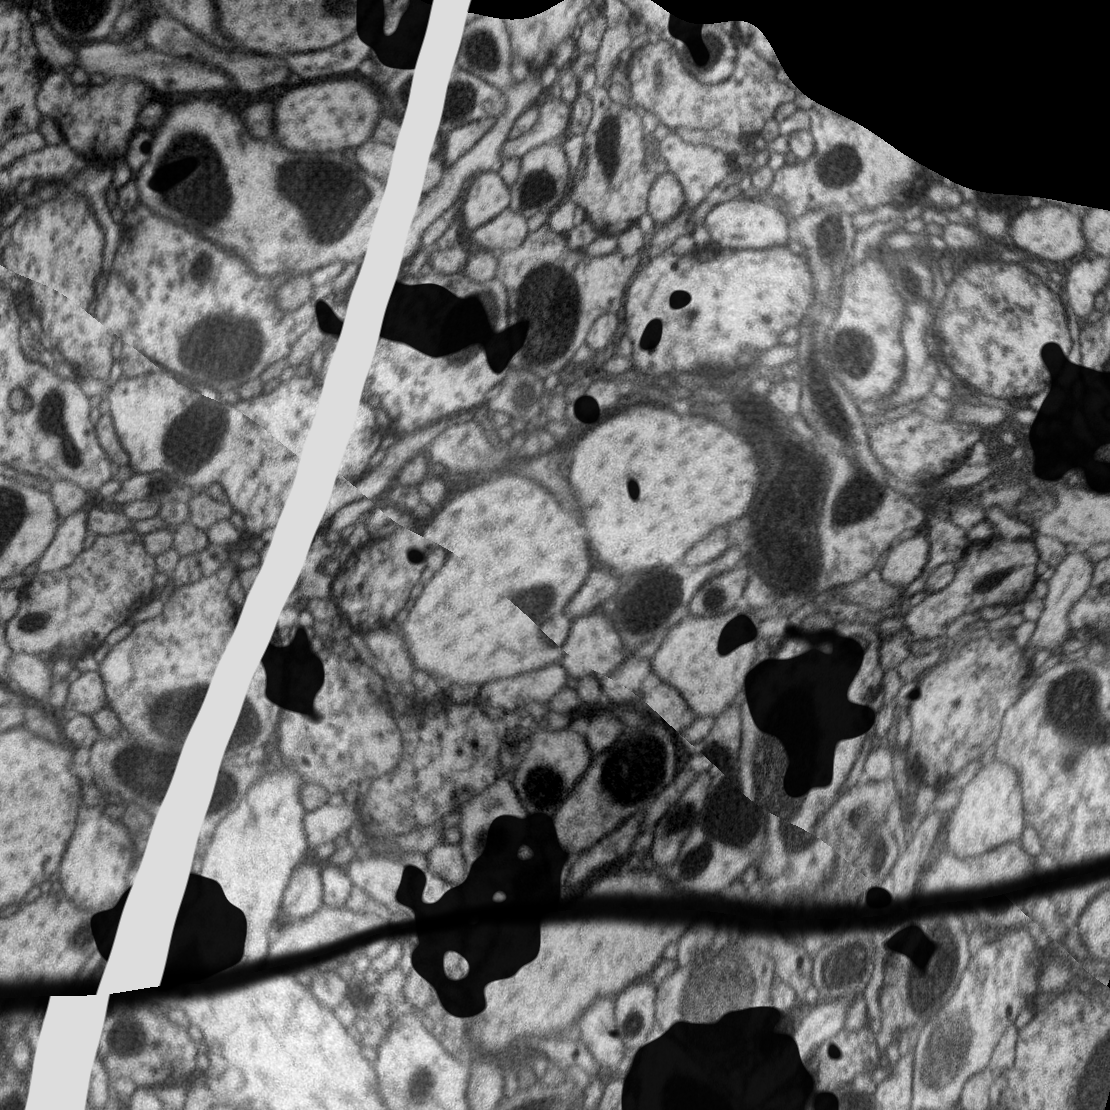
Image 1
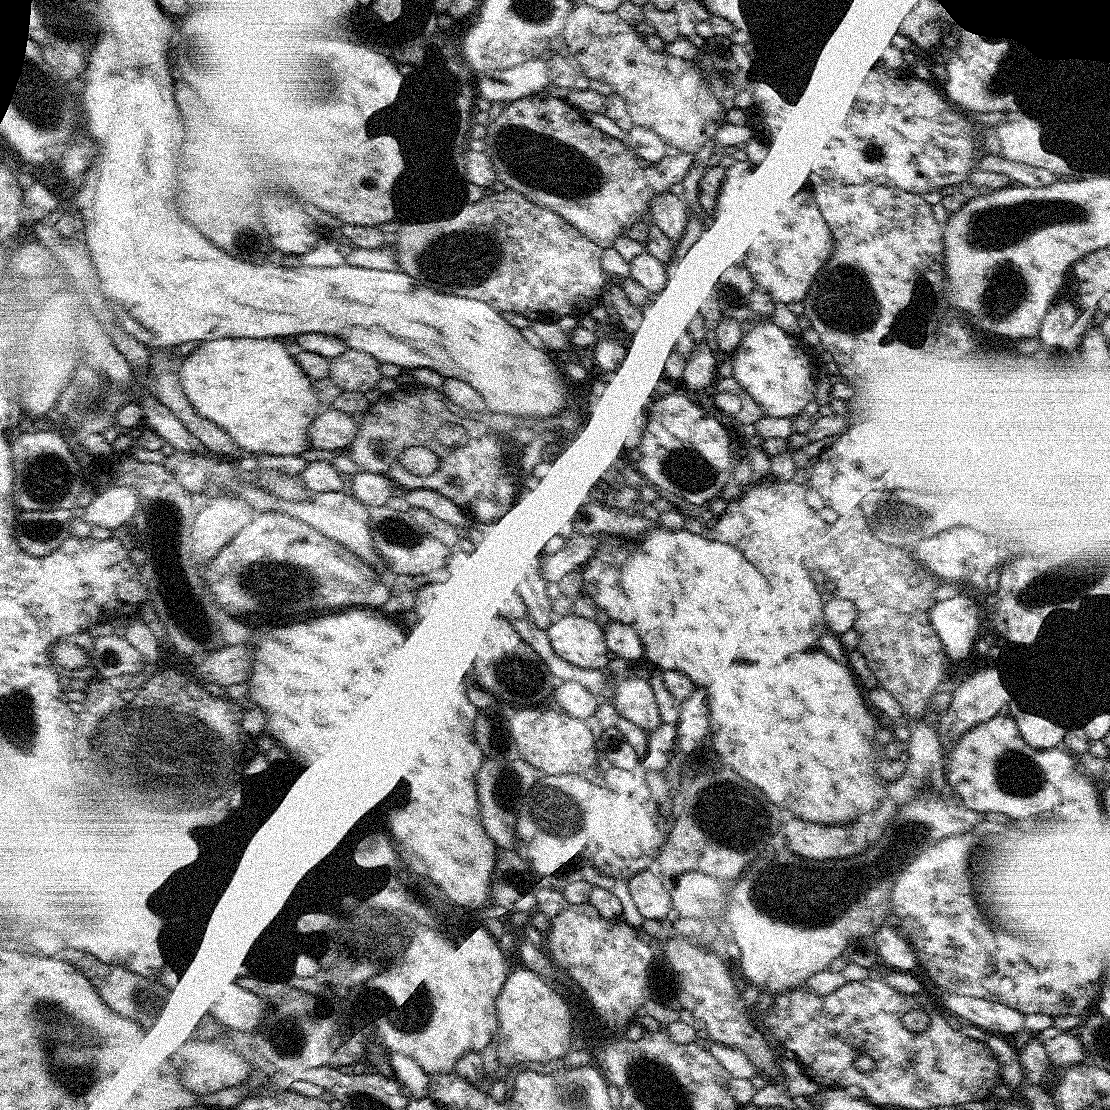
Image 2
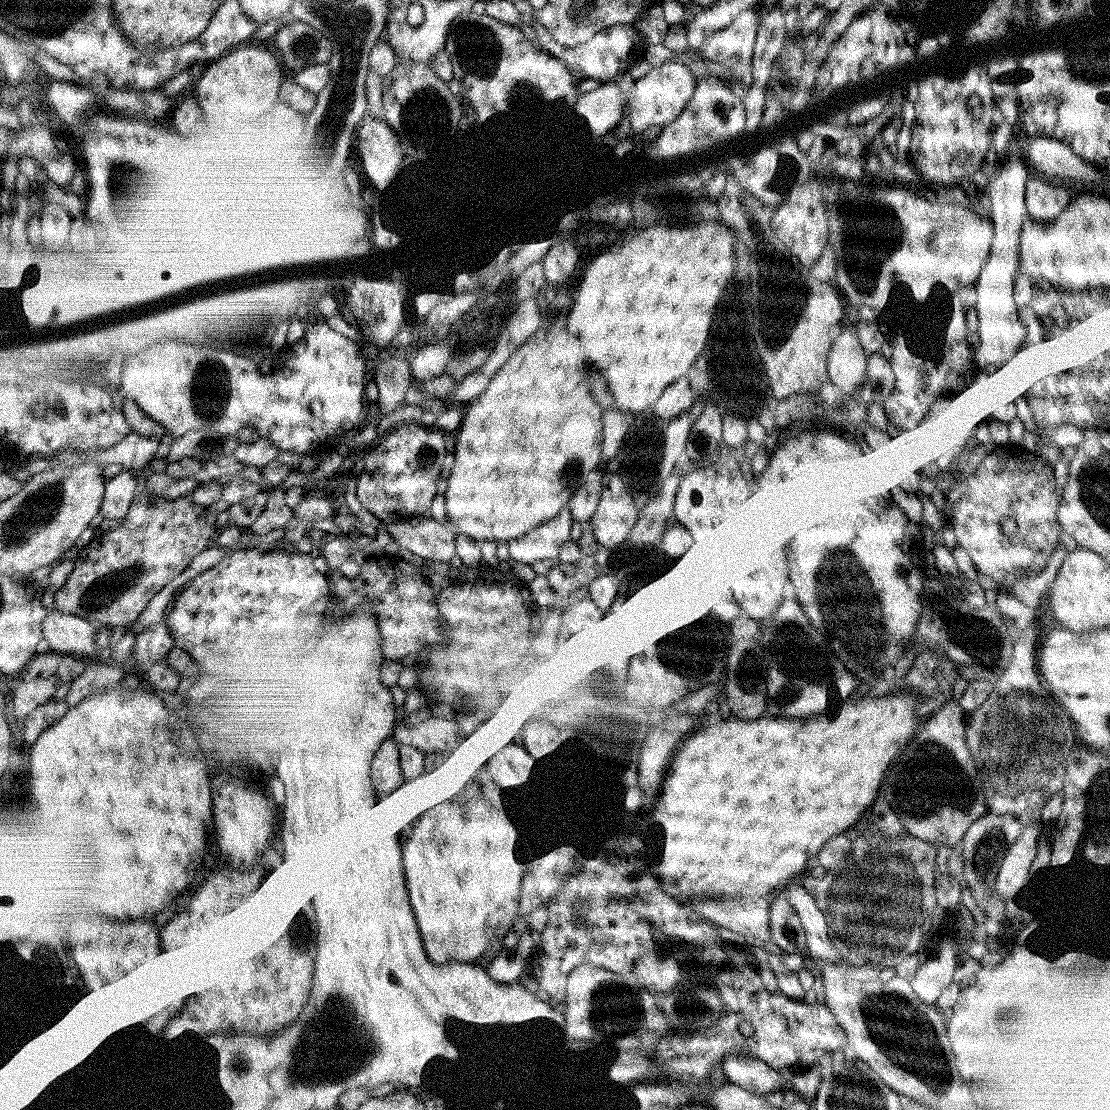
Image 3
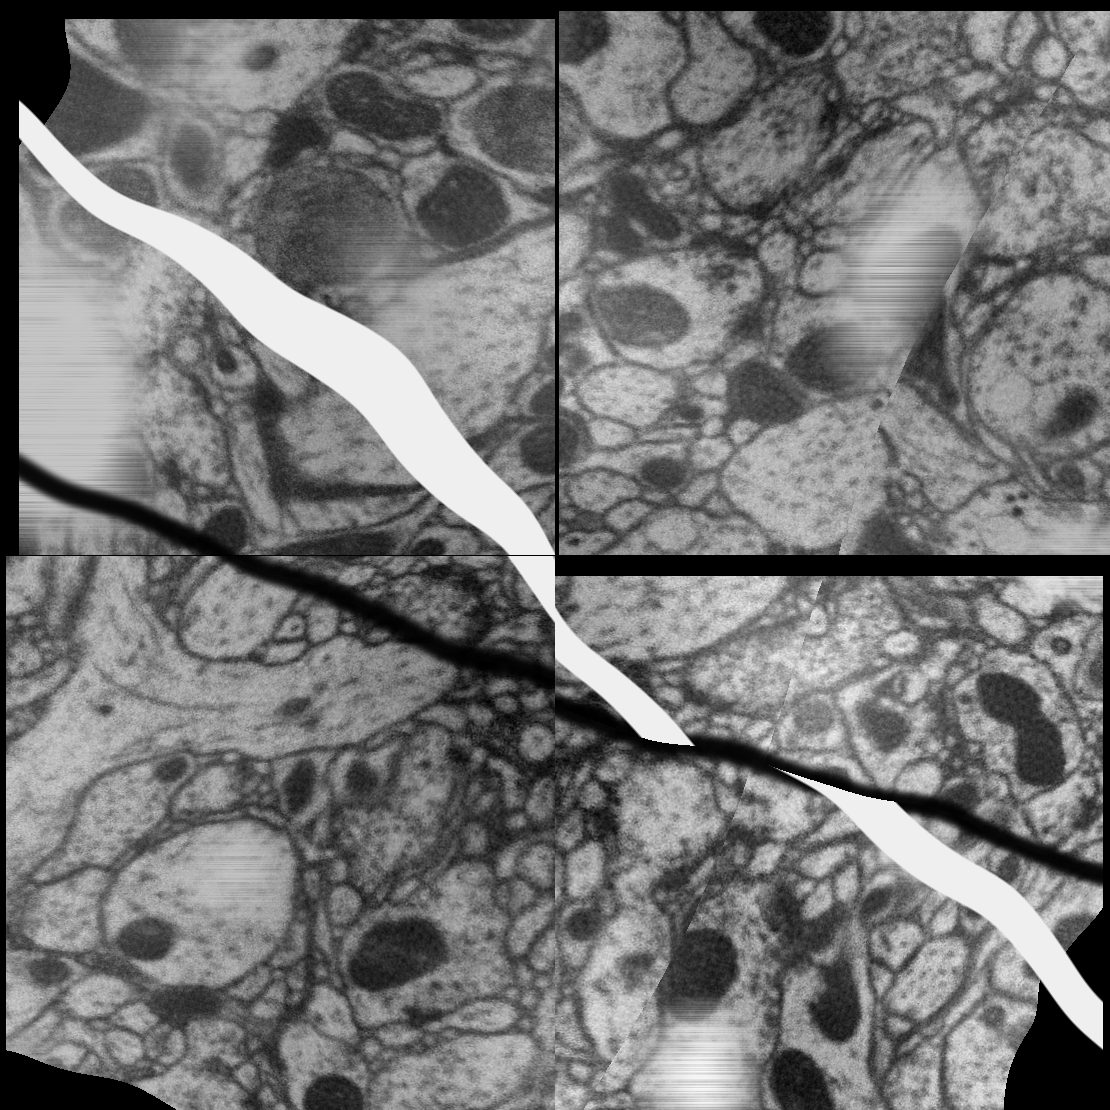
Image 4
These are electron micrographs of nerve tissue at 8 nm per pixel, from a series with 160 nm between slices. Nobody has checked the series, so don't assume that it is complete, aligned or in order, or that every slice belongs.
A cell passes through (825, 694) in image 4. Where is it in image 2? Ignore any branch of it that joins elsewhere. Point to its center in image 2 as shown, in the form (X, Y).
(908, 517)

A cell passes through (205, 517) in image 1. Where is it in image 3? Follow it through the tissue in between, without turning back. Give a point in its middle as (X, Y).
(259, 455)

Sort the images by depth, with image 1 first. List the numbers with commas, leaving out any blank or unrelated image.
1, 3, 4, 2

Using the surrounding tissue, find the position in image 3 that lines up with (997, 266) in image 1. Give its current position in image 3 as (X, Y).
(864, 43)

